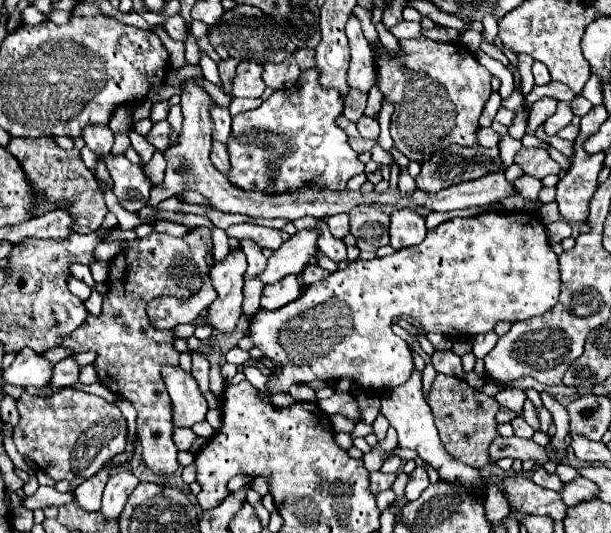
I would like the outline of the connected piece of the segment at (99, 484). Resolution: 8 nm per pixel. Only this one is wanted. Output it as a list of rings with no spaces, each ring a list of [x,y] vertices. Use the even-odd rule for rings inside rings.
[[[102,467],[94,477],[90,477],[86,483],[82,483],[76,493],[74,493],[74,501],[78,505],[82,505],[84,511],[100,511],[100,499],[102,499],[102,491],[106,487],[110,469]]]

